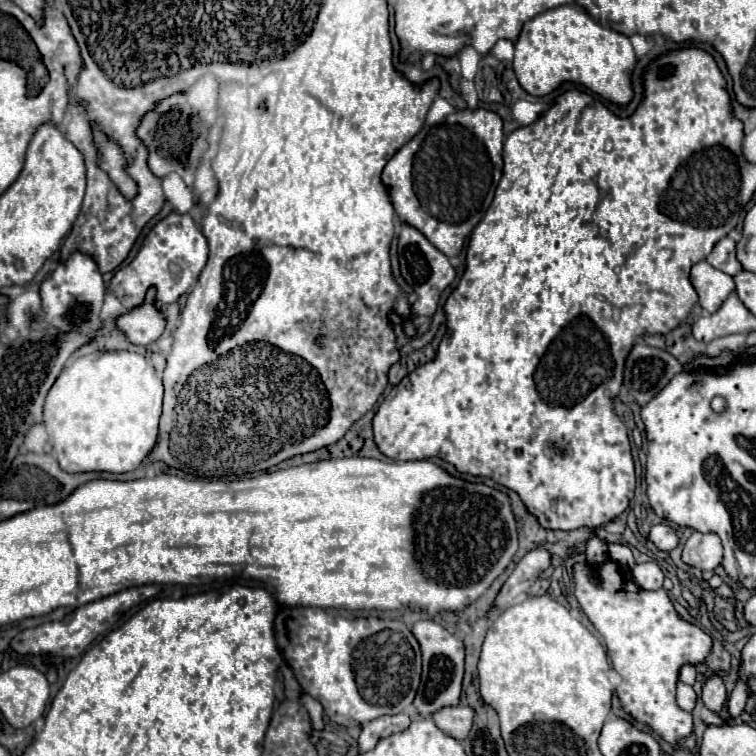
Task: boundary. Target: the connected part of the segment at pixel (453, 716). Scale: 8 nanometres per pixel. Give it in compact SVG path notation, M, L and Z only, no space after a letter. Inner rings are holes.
M467 705L445 707L445 711L437 711L437 715L433 715L433 721L449 737L465 741L473 725L473 709Z

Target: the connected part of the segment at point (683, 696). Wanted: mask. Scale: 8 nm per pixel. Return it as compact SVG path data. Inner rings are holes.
M677 683L677 703L681 707L695 707L695 691L691 685L685 685L685 683Z

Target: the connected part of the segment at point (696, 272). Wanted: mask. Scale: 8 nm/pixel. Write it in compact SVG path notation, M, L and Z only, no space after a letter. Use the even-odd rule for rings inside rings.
M701 261L693 265L691 269L691 283L699 295L699 305L707 309L709 313L717 311L721 303L729 297L729 293L735 289L733 277L727 273L711 267L707 261Z

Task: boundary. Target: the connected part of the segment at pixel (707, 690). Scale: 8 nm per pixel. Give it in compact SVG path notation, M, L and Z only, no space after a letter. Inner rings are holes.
M713 673L707 677L705 685L703 685L703 695L701 695L703 703L707 705L707 709L711 709L713 713L719 713L725 699L727 699L727 693L725 693L725 685L723 685L723 679Z

